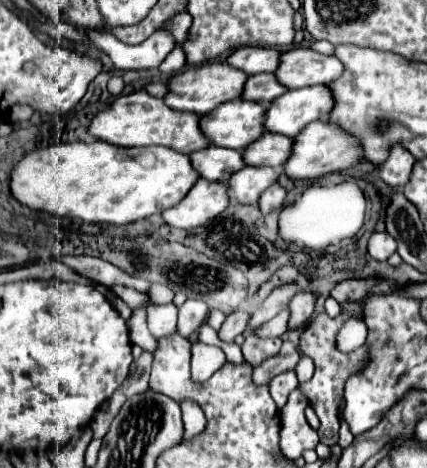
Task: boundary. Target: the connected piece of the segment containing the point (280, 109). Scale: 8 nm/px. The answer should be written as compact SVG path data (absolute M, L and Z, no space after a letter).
M312 85L306 89L286 91L276 97L266 111L266 131L296 137L310 121L330 115L334 107L334 93L326 85Z

